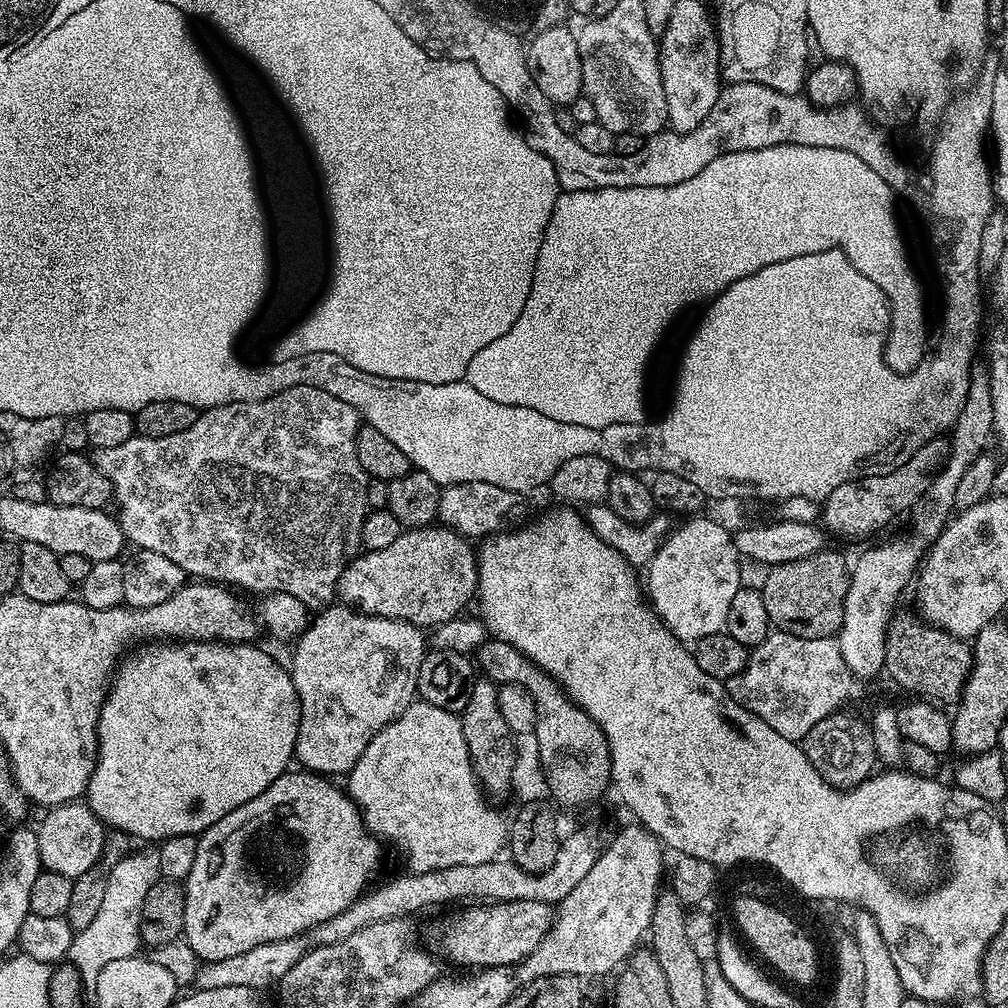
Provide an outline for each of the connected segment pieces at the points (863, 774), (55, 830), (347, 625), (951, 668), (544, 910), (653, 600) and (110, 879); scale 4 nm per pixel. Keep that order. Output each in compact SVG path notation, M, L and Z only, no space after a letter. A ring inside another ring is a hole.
M841 710L833 716L822 718L822 722L810 729L802 741L806 758L810 758L810 766L814 766L814 770L822 774L831 788L841 790L851 790L864 783L873 775L872 767L878 763L869 721L847 716L846 713L847 711Z
M84 802L58 804L44 816L40 828L35 829L37 852L41 865L49 872L57 872L69 878L84 876L100 860L104 852L106 825L92 813Z
M328 606L319 613L320 616L311 621L308 627L300 633L295 641L296 653L292 656L292 664L290 663L290 671L292 681L294 682L294 690L298 694L298 702L300 703L300 721L298 722L298 732L296 734L296 746L294 749L295 759L301 760L303 767L307 771L319 774L330 774L328 772L341 772L347 774L352 771L353 766L358 762L358 758L362 758L362 750L366 750L366 746L370 746L370 742L376 735L385 728L385 726L395 718L407 704L413 703L414 700L414 674L420 669L420 664L424 660L426 645L424 645L425 633L417 628L415 624L407 624L404 620L391 620L390 618L382 618L381 616L368 616L351 606Z
M897 611L889 622L883 671L898 687L912 692L908 694L913 697L927 698L932 702L956 702L960 699L968 675L972 673L969 641L929 624L913 612Z
M538 901L476 902L448 917L440 932L440 952L456 964L473 964L476 970L516 966L544 940L552 925L554 908Z
M689 517L686 524L675 529L646 568L649 603L668 629L687 644L725 629L730 604L741 588L741 559L735 537L720 523L702 517Z
M146 846L122 857L110 870L102 888L102 894L90 922L72 937L68 960L78 970L83 983L95 983L102 967L120 958L135 955L139 951L140 924L145 894L159 879L159 852L157 847Z

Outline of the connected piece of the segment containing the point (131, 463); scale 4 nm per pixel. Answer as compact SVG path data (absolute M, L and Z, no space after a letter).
M296 385L284 389L276 396L264 401L234 402L226 406L209 408L201 411L196 417L194 426L187 430L178 430L178 434L165 436L131 436L120 446L97 448L94 452L96 465L106 474L112 483L112 494L115 503L120 503L118 519L124 539L137 549L154 550L154 554L166 554L170 562L178 562L185 574L199 578L204 582L219 582L224 586L237 584L240 588L249 588L255 594L271 594L285 592L298 602L302 602L309 610L320 610L333 603L337 595L336 583L349 555L348 548L357 547L361 543L360 529L363 526L368 508L367 486L369 477L364 475L356 453L356 435L362 426L360 413L354 406L342 402L342 398L334 398L326 390L310 385Z

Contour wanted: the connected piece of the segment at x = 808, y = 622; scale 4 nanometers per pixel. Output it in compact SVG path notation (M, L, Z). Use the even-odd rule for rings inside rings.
M831 550L807 556L798 562L771 565L762 589L771 627L798 638L835 637L843 626L849 575L849 561L844 561L842 553Z

